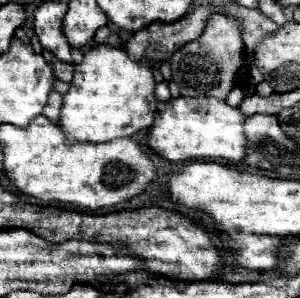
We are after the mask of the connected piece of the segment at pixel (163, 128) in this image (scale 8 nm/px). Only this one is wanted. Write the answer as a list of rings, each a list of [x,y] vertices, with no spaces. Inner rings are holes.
[[[177,97],[159,103],[159,113],[149,129],[149,147],[169,161],[227,159],[241,163],[247,157],[249,139],[243,131],[245,115],[215,97]]]

